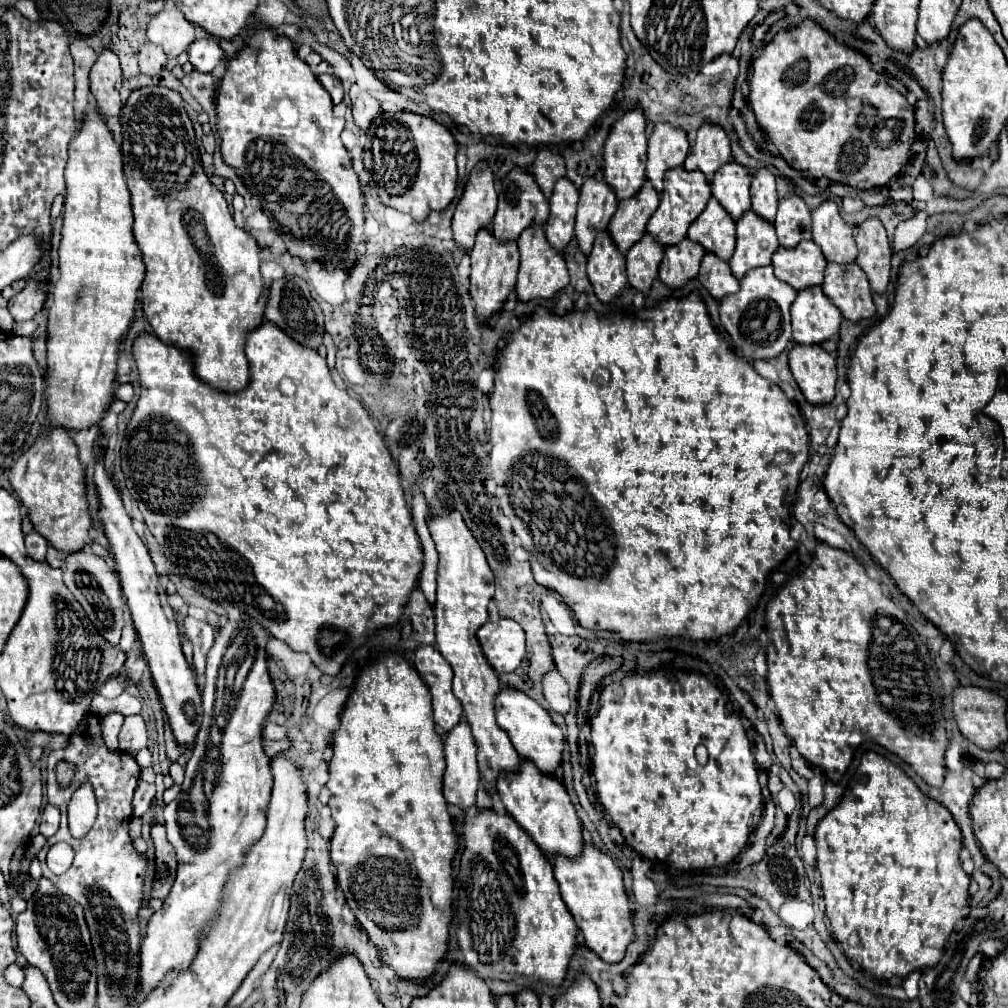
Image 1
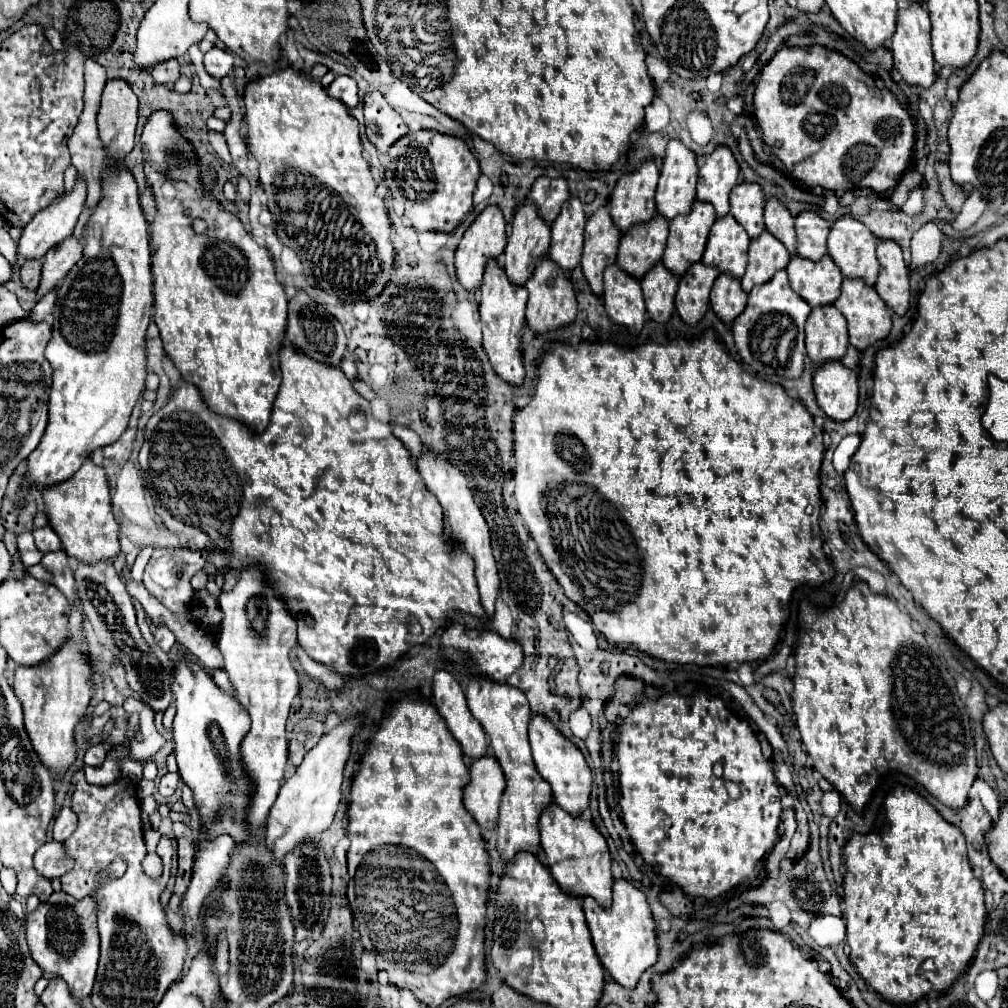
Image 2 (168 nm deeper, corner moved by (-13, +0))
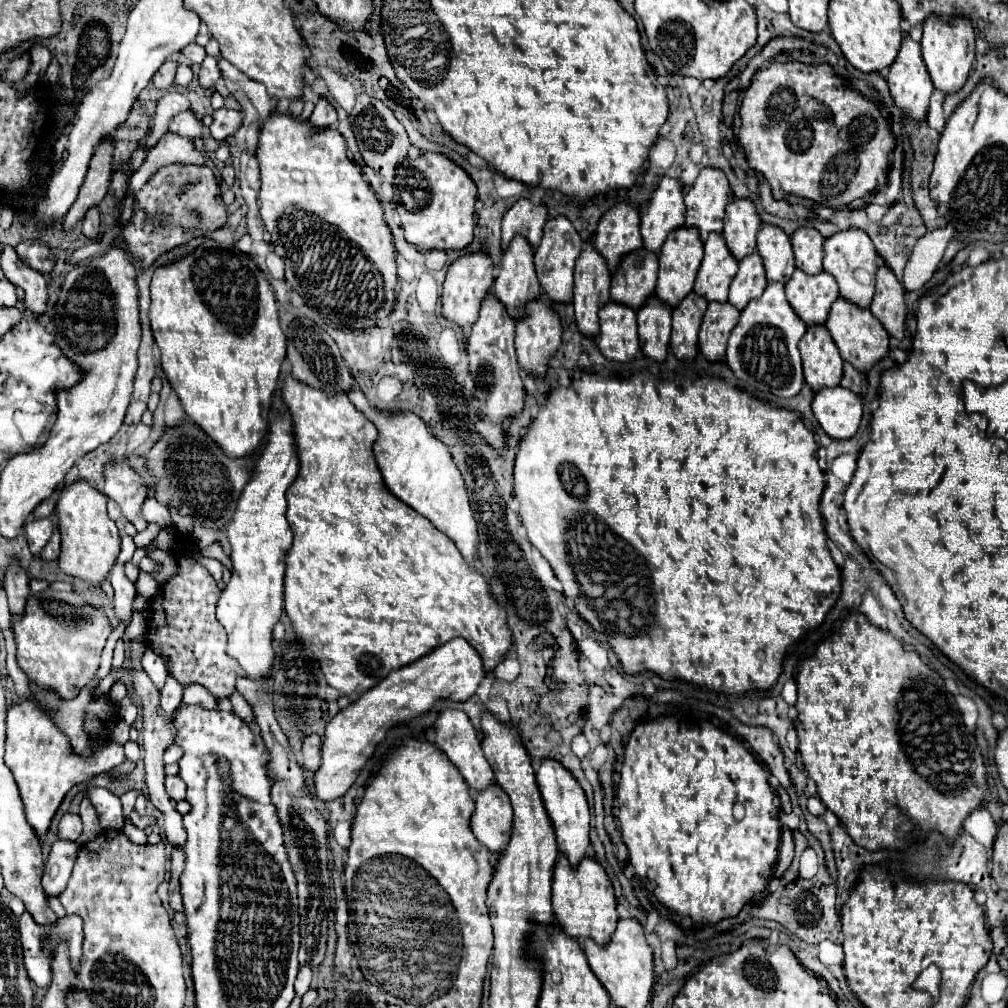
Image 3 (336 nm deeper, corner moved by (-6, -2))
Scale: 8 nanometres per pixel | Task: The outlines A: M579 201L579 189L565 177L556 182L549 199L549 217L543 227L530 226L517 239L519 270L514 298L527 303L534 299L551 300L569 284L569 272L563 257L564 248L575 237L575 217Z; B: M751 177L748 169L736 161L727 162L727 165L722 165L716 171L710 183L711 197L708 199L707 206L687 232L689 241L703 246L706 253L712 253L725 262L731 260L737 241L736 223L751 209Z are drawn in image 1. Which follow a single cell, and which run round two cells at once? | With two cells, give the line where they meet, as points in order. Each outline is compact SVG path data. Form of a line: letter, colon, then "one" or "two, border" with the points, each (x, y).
A: two, border (543, 226), (544, 236), (549, 245), (554, 250), (562, 253)
B: two, border (711, 197), (721, 205), (735, 223)

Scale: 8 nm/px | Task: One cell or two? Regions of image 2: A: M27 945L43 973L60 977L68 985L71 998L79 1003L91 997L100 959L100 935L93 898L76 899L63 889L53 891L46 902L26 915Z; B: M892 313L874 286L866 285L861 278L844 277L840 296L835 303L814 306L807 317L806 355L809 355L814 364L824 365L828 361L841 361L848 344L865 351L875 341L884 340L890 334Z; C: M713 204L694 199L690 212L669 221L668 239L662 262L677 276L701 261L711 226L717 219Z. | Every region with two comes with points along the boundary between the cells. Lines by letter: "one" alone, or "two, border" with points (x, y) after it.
A: one
B: two, border (833, 305), (845, 318), (847, 341), (849, 343)
C: one

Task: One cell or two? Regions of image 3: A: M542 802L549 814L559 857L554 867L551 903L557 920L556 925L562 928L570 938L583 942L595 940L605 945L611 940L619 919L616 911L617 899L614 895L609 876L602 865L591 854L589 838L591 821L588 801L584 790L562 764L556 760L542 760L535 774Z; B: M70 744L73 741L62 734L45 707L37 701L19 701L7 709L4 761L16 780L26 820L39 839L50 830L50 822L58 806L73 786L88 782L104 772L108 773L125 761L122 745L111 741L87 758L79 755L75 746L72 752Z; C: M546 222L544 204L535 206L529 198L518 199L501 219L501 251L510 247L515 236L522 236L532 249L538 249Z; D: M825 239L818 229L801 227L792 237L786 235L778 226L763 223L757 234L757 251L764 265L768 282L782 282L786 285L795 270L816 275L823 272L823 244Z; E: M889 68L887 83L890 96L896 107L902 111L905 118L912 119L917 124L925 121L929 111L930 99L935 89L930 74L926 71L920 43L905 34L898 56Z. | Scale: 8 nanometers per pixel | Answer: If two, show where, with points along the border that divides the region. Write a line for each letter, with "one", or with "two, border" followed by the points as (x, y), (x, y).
A: two, border (559, 854), (561, 853), (573, 867), (587, 854), (589, 855)
B: one
C: one
D: two, border (791, 237), (790, 243), (794, 264), (797, 268)
E: one

